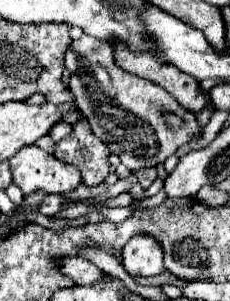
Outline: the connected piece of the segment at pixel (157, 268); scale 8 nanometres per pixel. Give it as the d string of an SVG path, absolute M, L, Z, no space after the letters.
M133 237L121 253L121 263L131 277L151 277L165 271L163 249L153 237Z

